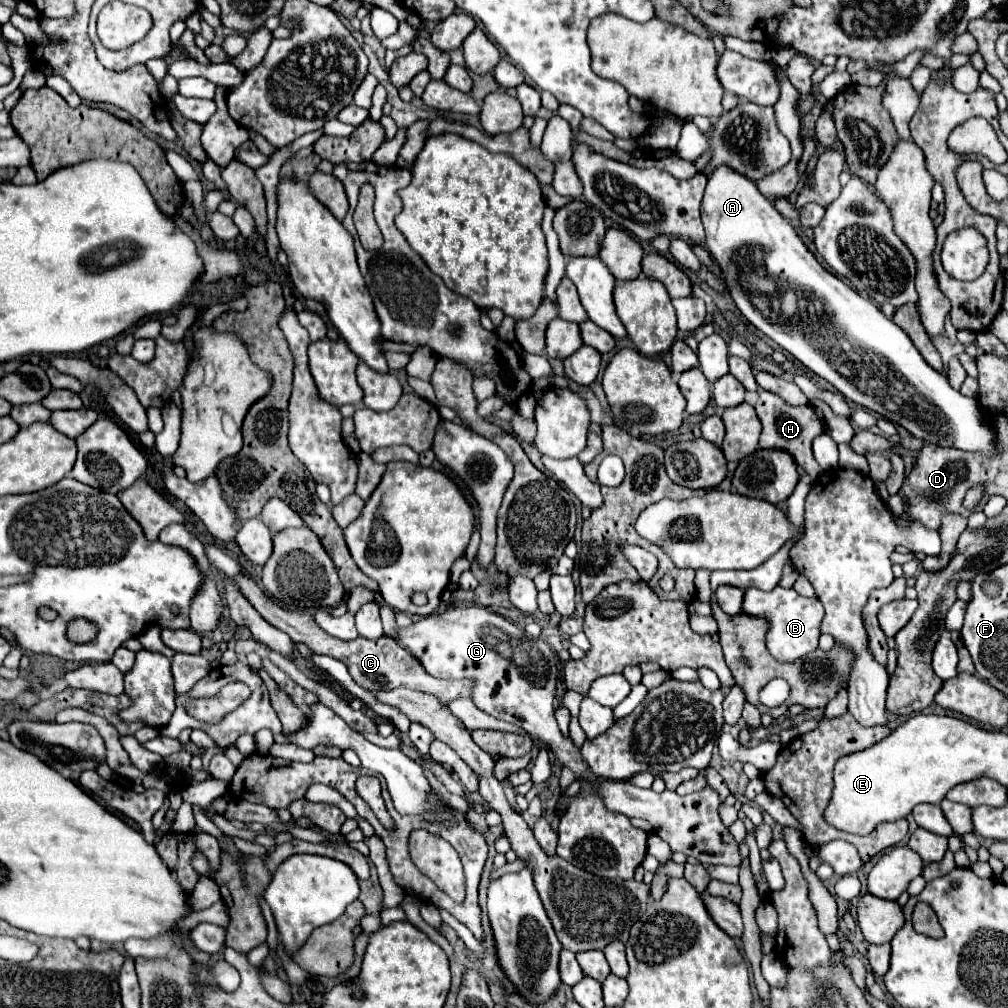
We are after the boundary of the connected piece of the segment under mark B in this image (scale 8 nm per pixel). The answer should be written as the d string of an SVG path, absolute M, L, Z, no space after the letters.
M777 586L771 592L763 592L759 588L747 588L743 600L743 612L751 616L767 618L769 630L766 634L766 646L773 658L779 662L795 662L799 656L805 656L817 650L819 640L819 624L823 620L823 604L817 598L803 598L795 590L785 590Z

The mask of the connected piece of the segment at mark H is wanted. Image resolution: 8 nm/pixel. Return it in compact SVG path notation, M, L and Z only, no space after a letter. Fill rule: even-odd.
M761 390L759 392L759 400L755 404L755 412L763 424L763 432L761 432L761 438L759 438L759 448L779 448L779 450L785 450L789 452L795 462L799 466L805 468L805 472L809 476L815 476L819 478L821 476L821 468L819 464L815 462L813 458L813 450L811 450L811 442L825 432L815 408L811 408L809 404L805 406L791 406L787 402L781 400L781 396L775 396L773 392L767 392L767 390Z

